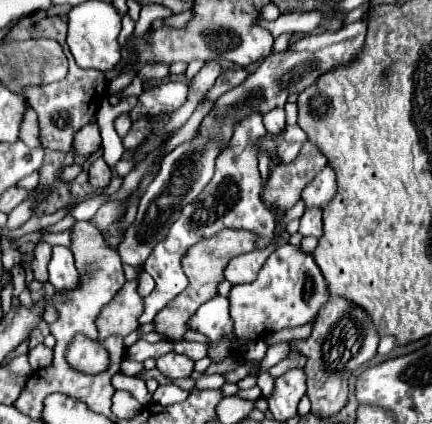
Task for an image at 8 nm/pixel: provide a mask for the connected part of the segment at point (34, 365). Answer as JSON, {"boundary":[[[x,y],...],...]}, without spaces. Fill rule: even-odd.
{"boundary":[[[39,344],[28,352],[28,360],[33,371],[48,367],[52,364],[53,350]]]}

